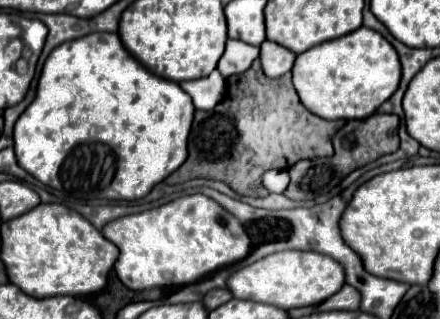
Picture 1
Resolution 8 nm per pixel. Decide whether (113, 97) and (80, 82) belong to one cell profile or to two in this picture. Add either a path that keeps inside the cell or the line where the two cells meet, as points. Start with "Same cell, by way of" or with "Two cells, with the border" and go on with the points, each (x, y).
Same cell, by way of (97, 93)

